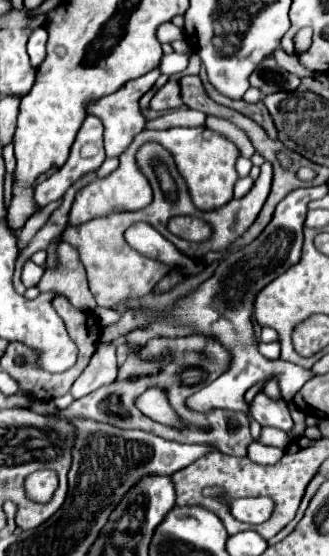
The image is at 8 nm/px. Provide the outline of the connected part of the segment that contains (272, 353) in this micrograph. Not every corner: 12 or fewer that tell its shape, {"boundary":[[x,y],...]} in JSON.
{"boundary":[[279,342],[260,343],[260,353],[270,360],[280,358]]}

